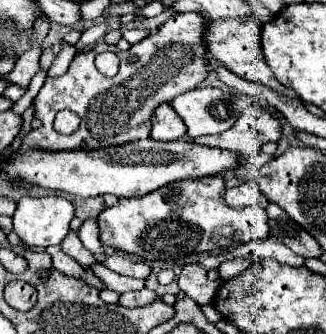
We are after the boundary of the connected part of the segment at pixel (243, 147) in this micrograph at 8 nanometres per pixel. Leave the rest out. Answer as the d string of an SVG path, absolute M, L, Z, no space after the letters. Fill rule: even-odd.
M262 105L262 107L250 107L246 109L234 127L220 135L206 135L192 139L196 145L206 147L220 147L234 153L244 153L246 157L252 157L260 153L262 145L266 141L278 141L280 139L280 123L278 119Z

